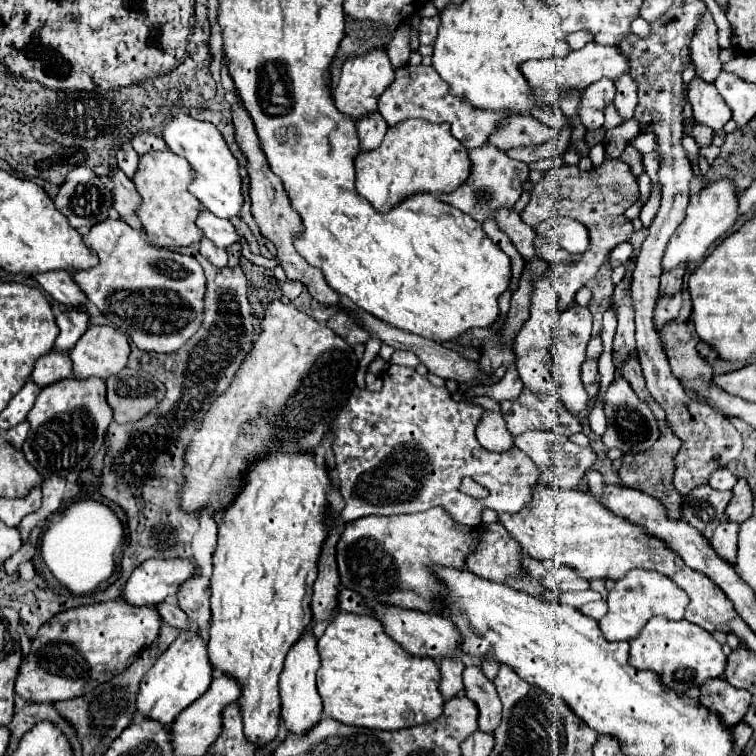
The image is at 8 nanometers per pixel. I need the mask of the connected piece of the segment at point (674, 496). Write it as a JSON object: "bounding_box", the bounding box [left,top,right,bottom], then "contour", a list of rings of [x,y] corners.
{"bounding_box":[619,419,681,517],"contour":[[[659,419],[659,429],[661,429],[661,437],[655,441],[655,445],[643,453],[637,455],[625,455],[623,465],[619,469],[619,479],[625,487],[631,489],[639,489],[647,495],[653,495],[655,499],[659,499],[665,507],[669,517],[681,517],[679,505],[681,505],[681,493],[677,493],[677,489],[673,487],[673,457],[677,455],[677,449],[681,447],[681,441],[677,441],[677,437],[673,437],[671,427],[667,423],[667,419]]]}

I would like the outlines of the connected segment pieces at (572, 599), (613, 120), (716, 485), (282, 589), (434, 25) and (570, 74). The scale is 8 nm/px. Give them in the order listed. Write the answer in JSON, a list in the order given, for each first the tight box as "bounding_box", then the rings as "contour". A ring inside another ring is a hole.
[{"bounding_box":[561,589,601,609],"contour":[[[587,589],[587,591],[567,592],[565,595],[561,595],[561,603],[567,603],[567,605],[571,605],[575,609],[579,609],[581,605],[585,605],[589,601],[599,601],[599,599],[601,599],[601,595],[591,591],[591,589]]]},{"bounding_box":[603,102,623,130],"contour":[[[611,102],[605,110],[605,122],[603,127],[605,127],[606,130],[610,130],[617,127],[622,122],[623,120],[621,119],[621,117],[619,117],[617,111],[615,111],[615,107],[613,107],[613,104]]]},{"bounding_box":[709,469,737,491],"contour":[[[717,469],[717,471],[711,473],[711,477],[709,477],[709,485],[711,485],[713,489],[719,489],[719,491],[733,489],[735,483],[737,483],[737,477],[735,477],[729,469]]]},{"bounding_box":[207,453,331,747],"contour":[[[273,453],[259,459],[249,469],[243,491],[237,495],[233,505],[225,509],[219,525],[219,543],[213,555],[211,575],[211,629],[207,653],[217,671],[237,679],[241,687],[241,697],[237,703],[243,717],[243,733],[255,747],[265,747],[277,737],[279,709],[287,731],[293,735],[305,735],[323,717],[321,697],[315,687],[315,671],[319,669],[317,641],[311,631],[315,623],[311,623],[303,637],[301,633],[305,625],[313,621],[309,603],[313,581],[317,579],[317,559],[327,537],[327,525],[323,523],[327,509],[327,487],[331,487],[327,467],[317,467],[313,455]]]},{"bounding_box":[419,17,439,45],"contour":[[[429,17],[429,19],[421,19],[421,27],[419,27],[419,43],[421,45],[433,45],[435,37],[437,37],[437,29],[439,29],[439,17]]]},{"bounding_box":[521,41,629,109],"contour":[[[595,41],[587,43],[583,49],[579,51],[571,51],[565,57],[551,57],[551,59],[539,59],[539,61],[525,61],[521,63],[521,73],[523,77],[529,81],[529,87],[533,91],[533,97],[537,101],[535,107],[543,109],[559,109],[561,99],[565,99],[571,91],[583,91],[585,87],[589,87],[591,83],[607,77],[607,79],[615,79],[623,73],[629,71],[629,61],[625,59],[625,55],[621,55],[621,51],[617,47],[609,47],[609,45],[597,45]]]}]

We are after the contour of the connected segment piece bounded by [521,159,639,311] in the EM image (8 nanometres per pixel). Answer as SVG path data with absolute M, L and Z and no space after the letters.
M605 159L591 173L581 171L577 165L563 163L563 165L557 165L549 171L545 171L545 177L539 183L535 183L535 187L531 191L531 199L529 199L527 207L521 211L521 219L533 227L555 215L571 217L587 227L589 239L591 239L589 249L585 253L577 255L571 261L555 263L545 273L547 281L553 285L553 289L559 297L561 311L567 311L567 307L573 303L575 293L597 275L597 271L603 265L603 261L607 259L609 251L629 239L629 235L633 233L633 223L625 217L625 209L629 209L637 199L639 199L637 177L633 177L633 173L629 173L629 165L625 165L621 159Z

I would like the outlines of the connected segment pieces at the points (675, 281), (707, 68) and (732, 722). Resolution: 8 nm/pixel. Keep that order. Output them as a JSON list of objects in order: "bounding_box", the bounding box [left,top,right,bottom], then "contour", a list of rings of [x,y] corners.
[{"bounding_box":[661,265,687,295],"contour":[[[681,265],[681,269],[671,269],[669,273],[663,271],[663,275],[661,275],[661,293],[673,295],[675,291],[679,291],[681,285],[683,285],[685,271],[687,271],[687,265]]]},{"bounding_box":[691,11,721,83],"contour":[[[705,11],[691,41],[691,59],[695,63],[695,75],[707,83],[713,83],[717,79],[717,73],[721,73],[719,51],[721,47],[717,43],[717,25],[711,11]]]},{"bounding_box":[699,679,751,729],"contour":[[[709,679],[705,681],[705,685],[699,687],[699,691],[699,703],[717,713],[727,729],[733,729],[737,723],[743,721],[751,703],[749,691],[737,689],[725,679]]]}]

